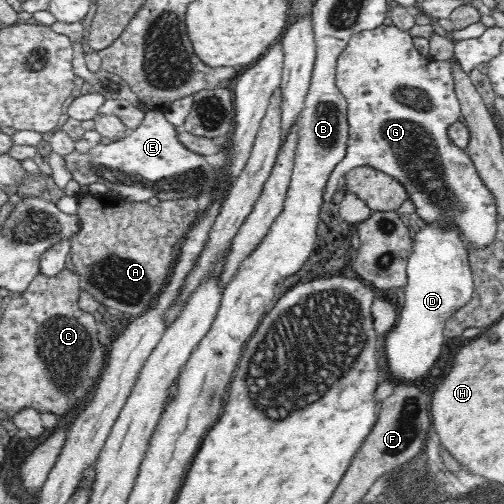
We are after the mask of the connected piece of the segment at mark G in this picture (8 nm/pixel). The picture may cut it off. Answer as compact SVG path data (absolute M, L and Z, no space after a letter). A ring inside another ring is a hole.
M394 25L352 35L336 70L336 85L347 102L347 154L335 166L323 200L330 202L342 177L354 167L368 165L394 176L406 188L424 222L454 223L472 252L472 248L492 244L498 212L494 197L476 175L465 150L448 139L448 128L462 117L450 65L449 60L436 61L420 54L408 31Z

